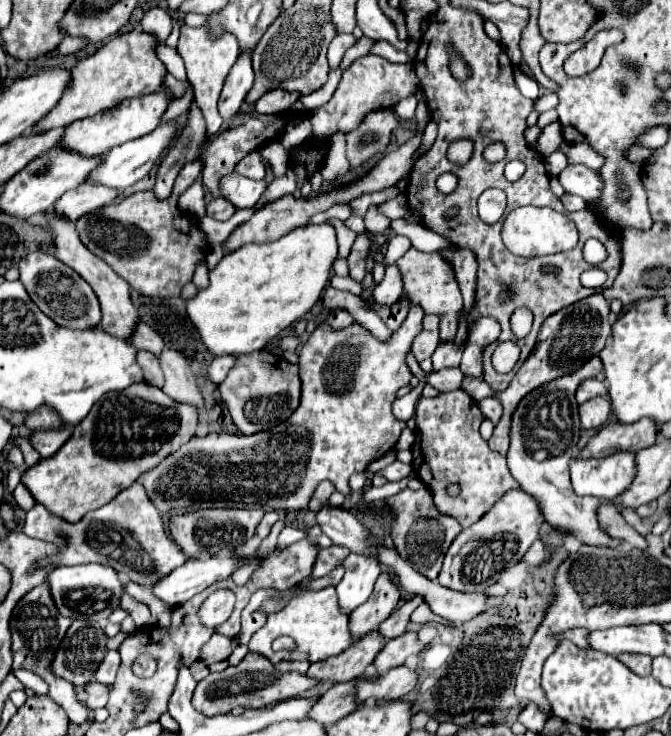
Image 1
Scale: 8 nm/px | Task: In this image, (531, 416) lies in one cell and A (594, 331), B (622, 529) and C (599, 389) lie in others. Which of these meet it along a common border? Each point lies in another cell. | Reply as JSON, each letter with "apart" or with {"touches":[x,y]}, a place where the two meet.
{"A":{"touches":[535,388]},"B":{"touches":[606,529]},"C":{"touches":[581,385]}}

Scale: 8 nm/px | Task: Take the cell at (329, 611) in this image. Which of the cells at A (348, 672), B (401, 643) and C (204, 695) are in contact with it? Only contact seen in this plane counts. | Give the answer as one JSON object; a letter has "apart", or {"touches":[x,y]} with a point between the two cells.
{"A":{"touches":[333,654]},"B":"apart","C":{"touches":[263,654]}}

